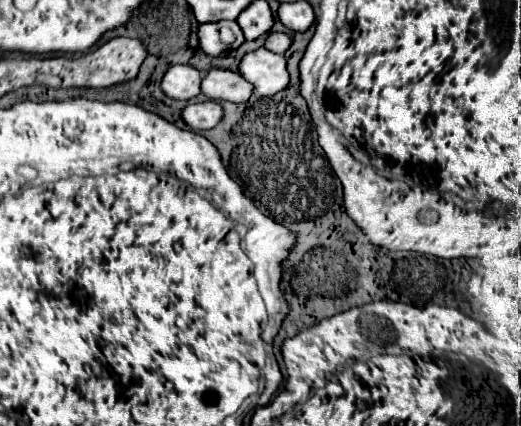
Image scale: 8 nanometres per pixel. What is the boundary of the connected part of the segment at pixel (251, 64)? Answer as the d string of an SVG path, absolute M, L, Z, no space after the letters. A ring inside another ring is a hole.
M266 48L246 54L238 66L238 72L254 86L256 98L274 96L290 84L286 56L268 52Z

